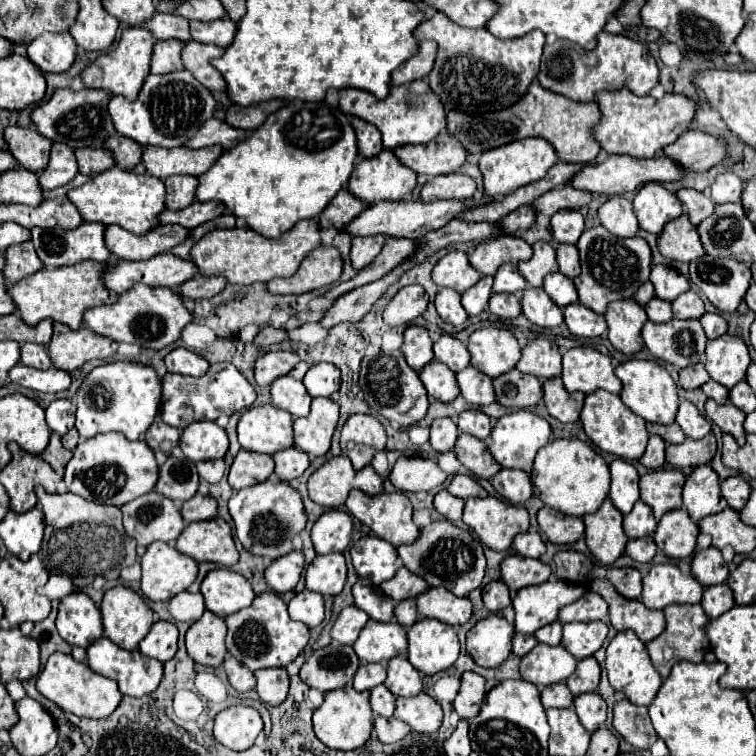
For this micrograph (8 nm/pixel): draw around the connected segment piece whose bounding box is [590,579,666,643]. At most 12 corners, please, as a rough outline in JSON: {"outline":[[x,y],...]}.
{"outline":[[608,579],[590,589],[608,603],[616,631],[632,629],[644,643],[664,631],[662,611],[622,597]]}

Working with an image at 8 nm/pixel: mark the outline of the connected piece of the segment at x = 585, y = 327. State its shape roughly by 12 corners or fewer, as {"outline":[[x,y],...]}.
{"outline":[[582,303],[564,307],[572,335],[598,337],[606,331],[602,315]]}

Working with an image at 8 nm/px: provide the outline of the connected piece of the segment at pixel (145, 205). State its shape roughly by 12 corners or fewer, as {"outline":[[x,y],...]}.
{"outline":[[112,167],[66,197],[84,221],[144,235],[166,189]]}

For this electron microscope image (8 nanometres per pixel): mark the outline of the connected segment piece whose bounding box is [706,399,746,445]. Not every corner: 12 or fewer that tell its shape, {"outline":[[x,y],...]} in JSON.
{"outline":[[706,401],[706,417],[744,445],[746,415],[732,403]]}

